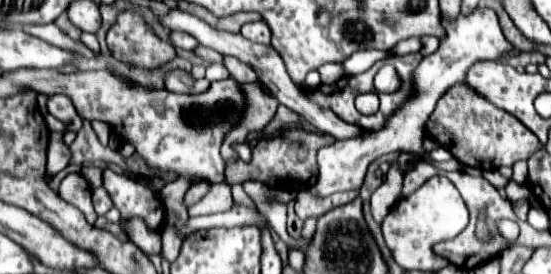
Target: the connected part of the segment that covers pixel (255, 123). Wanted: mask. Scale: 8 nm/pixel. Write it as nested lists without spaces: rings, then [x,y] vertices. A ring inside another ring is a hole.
[[[255,80],[253,84],[243,84],[241,88],[245,90],[245,96],[249,98],[249,110],[245,110],[245,122],[241,122],[241,126],[237,126],[237,130],[233,130],[229,138],[225,138],[227,144],[235,140],[243,142],[251,130],[263,130],[267,122],[275,116],[277,112],[275,108],[279,106],[277,98],[263,90],[261,80]]]

